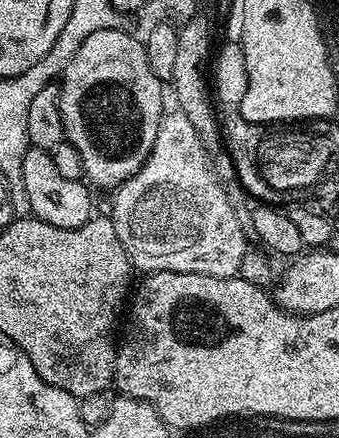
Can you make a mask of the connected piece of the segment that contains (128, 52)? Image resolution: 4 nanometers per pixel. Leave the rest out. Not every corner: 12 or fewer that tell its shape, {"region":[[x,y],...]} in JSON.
{"region":[[94,31],[58,84],[84,177],[115,190],[166,113],[144,41]]}

